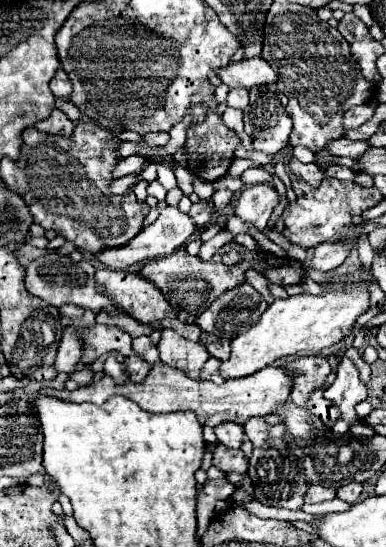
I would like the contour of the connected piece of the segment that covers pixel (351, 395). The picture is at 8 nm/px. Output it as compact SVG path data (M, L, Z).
M343 357L337 369L337 379L331 383L329 389L325 389L323 395L339 405L339 419L332 427L332 433L345 435L349 427L357 423L355 405L367 399L367 387L361 383L353 361Z

